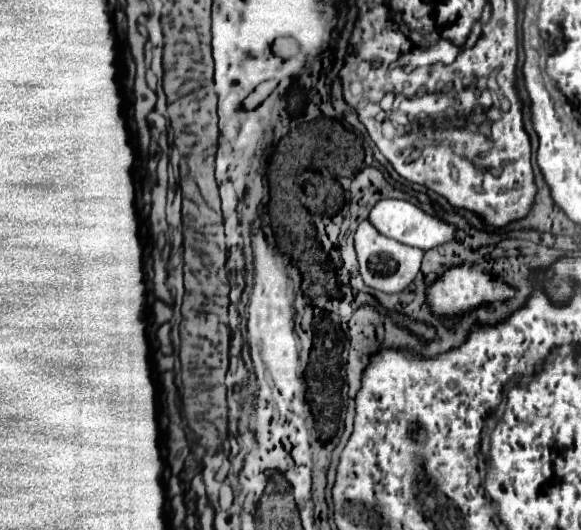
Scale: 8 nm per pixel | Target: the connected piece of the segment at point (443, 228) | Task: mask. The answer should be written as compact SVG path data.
M382 199L376 205L370 211L370 221L374 223L374 227L378 227L378 231L382 231L382 235L386 235L390 239L396 239L400 243L420 247L420 249L434 249L434 247L440 247L440 245L456 239L456 233L458 233L456 225L446 223L444 219L438 219L434 215L428 215L426 211L422 211L418 205L414 205L410 201Z

